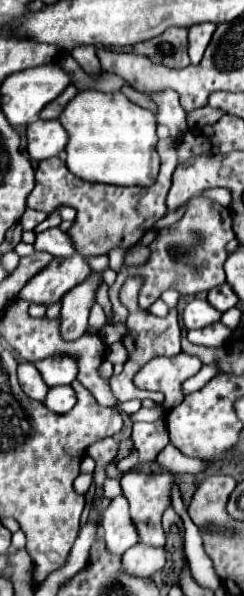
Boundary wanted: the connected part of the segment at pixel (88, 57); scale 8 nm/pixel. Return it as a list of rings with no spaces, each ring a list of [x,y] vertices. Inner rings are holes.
[[[78,47],[78,49],[74,49],[70,55],[76,59],[76,63],[78,63],[84,71],[88,71],[88,75],[98,75],[98,71],[100,71],[100,61],[98,61],[98,57],[96,57],[96,49],[94,49],[94,47]]]

